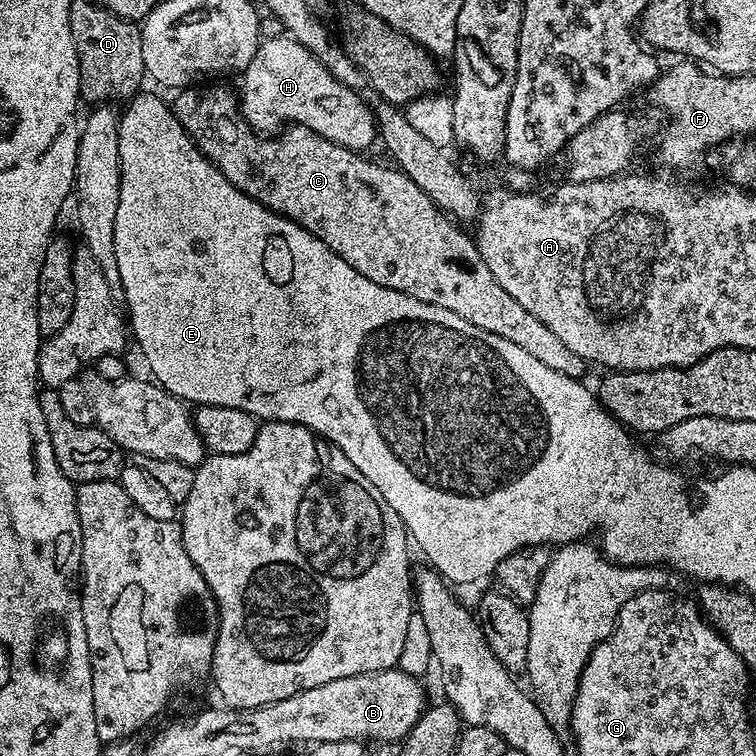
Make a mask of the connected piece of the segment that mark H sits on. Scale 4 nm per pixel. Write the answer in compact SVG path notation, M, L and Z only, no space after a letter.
M288 34L261 39L254 58L242 70L244 81L238 87L238 103L244 120L260 134L272 134L279 120L301 124L322 138L363 153L377 139L376 117L359 91L348 88Z

